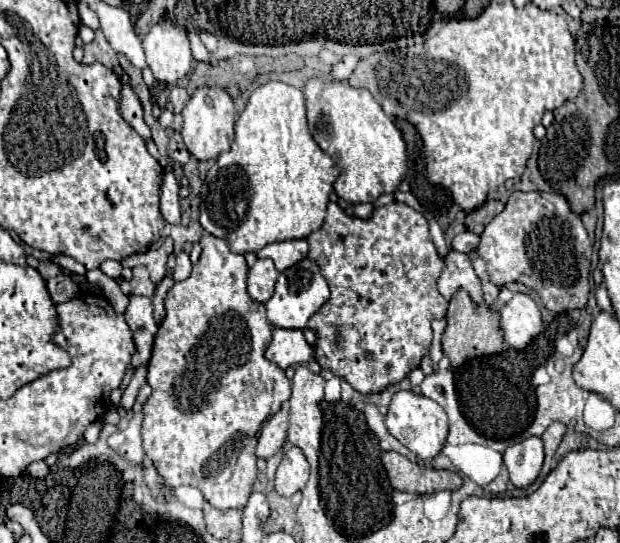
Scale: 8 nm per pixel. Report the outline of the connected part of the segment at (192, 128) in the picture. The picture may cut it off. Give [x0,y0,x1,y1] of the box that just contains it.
[183,86,237,160]

